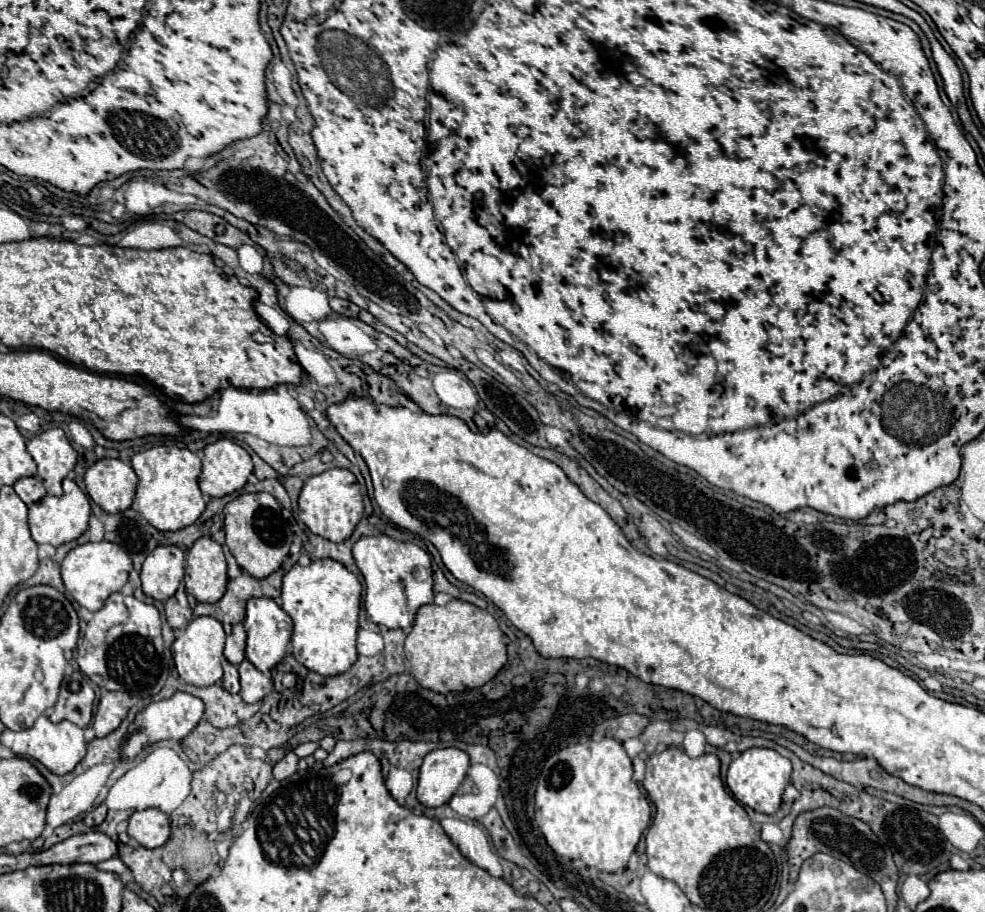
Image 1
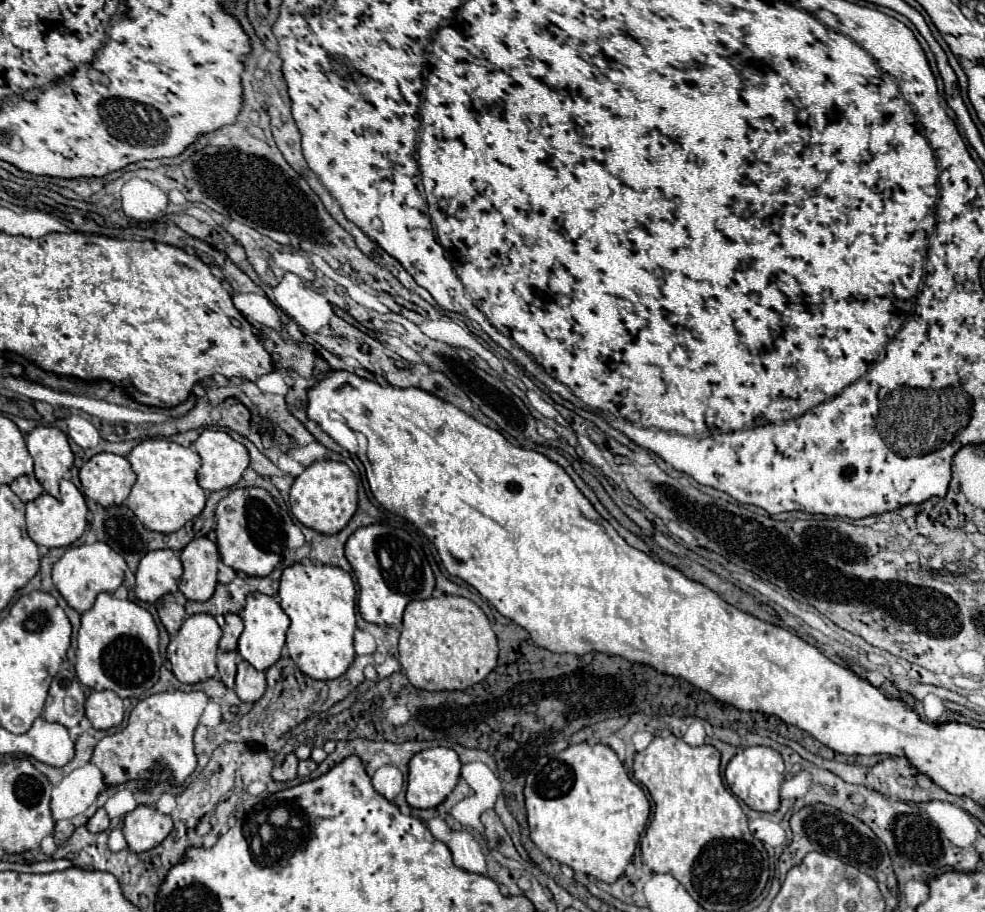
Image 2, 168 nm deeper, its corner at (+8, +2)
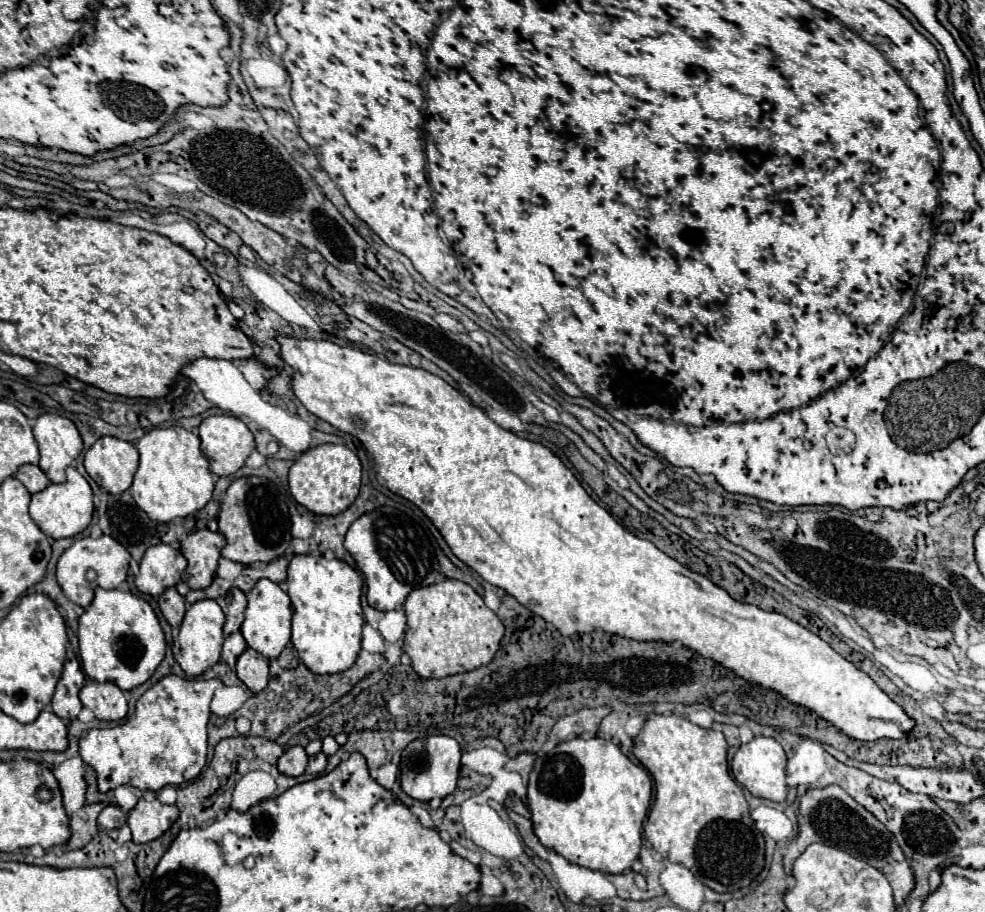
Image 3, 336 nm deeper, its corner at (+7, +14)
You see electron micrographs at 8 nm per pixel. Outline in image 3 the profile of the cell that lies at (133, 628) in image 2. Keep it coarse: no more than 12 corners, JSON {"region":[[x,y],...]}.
{"region":[[94,589],[80,617],[86,675],[130,691],[166,653],[142,597]]}

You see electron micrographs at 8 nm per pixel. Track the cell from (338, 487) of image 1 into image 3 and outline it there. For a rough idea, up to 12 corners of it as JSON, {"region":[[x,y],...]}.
{"region":[[346,445],[304,451],[290,467],[292,497],[312,513],[354,503],[361,462]]}

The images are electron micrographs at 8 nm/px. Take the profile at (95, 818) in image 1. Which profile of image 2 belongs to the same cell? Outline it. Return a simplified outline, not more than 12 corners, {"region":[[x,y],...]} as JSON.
{"region":[[103,807],[85,825],[91,833],[109,827],[109,815]]}

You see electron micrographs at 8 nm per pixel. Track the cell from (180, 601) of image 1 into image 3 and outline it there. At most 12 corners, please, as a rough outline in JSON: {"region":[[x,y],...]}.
{"region":[[174,587],[158,597],[162,615],[176,633],[186,611]]}

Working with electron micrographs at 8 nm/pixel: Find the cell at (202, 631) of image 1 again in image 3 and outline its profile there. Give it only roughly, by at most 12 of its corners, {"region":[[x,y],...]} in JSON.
{"region":[[214,599],[190,605],[172,645],[186,675],[220,661],[224,613]]}

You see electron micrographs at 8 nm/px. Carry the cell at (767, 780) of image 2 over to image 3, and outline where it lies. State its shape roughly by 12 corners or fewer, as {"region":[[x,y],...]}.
{"region":[[754,737],[732,759],[754,797],[786,801],[786,753]]}

